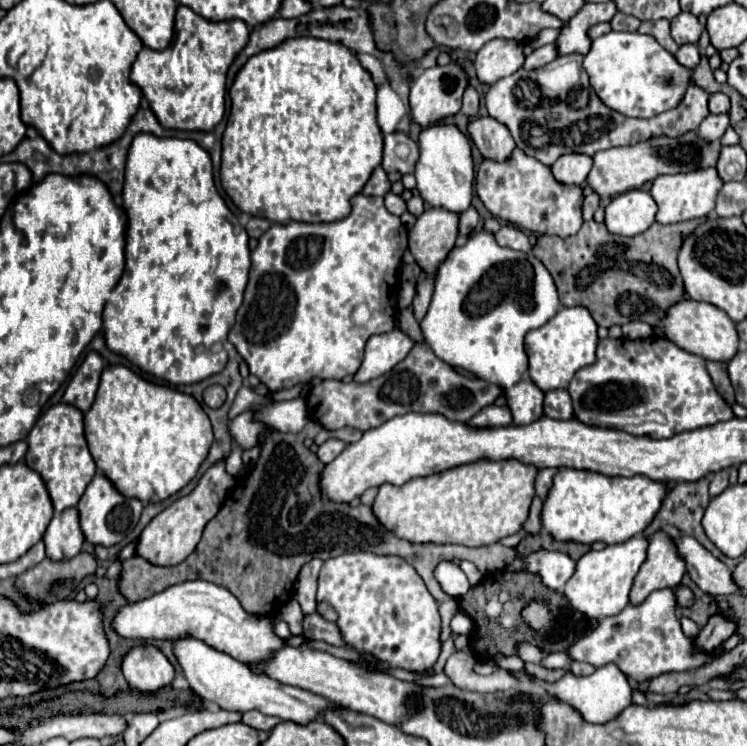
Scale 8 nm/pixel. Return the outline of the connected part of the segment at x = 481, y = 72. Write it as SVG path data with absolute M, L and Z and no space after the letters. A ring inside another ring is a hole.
M492 40L488 42L474 60L476 76L482 84L494 84L500 78L514 74L524 64L522 42Z

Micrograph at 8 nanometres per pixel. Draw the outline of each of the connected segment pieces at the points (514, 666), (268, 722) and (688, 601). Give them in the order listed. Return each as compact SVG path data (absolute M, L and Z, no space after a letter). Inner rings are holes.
M496 654L494 662L504 668L504 670L524 670L524 662L518 656L504 656L504 654Z
M250 710L250 712L242 712L242 722L256 728L256 730L272 730L280 718L272 718L272 716L266 716L266 714L260 714L256 710Z
M684 584L674 588L674 598L676 598L676 608L692 608L694 606L694 592Z

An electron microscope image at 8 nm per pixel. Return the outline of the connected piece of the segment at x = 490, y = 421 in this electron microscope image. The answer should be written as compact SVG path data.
M486 406L484 410L480 410L480 414L476 414L468 424L476 426L476 428L494 428L494 426L508 426L512 424L512 412L508 410L508 406Z

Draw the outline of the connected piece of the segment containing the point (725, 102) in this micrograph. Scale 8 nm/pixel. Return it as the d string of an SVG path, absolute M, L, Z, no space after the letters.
M710 94L708 98L708 110L712 114L722 114L722 112L728 112L730 110L730 100L726 94Z

